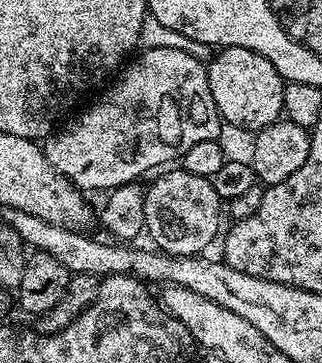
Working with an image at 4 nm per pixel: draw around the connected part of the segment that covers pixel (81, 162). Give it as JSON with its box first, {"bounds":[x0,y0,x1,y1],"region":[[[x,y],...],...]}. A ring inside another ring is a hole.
{"bounds":[43,47,223,192],"region":[[[147,47],[140,53],[142,55],[133,64],[130,62],[112,80],[113,87],[106,86],[106,91],[86,111],[78,110],[60,130],[44,140],[43,150],[47,161],[51,161],[54,169],[77,187],[94,187],[95,190],[104,192],[106,189],[134,182],[133,163],[138,163],[141,167],[157,167],[168,159],[182,157],[188,149],[201,141],[216,140],[220,136],[223,120],[217,112],[215,97],[211,97],[206,64],[183,53],[183,49]],[[133,115],[137,118],[137,135],[133,132]]]}

